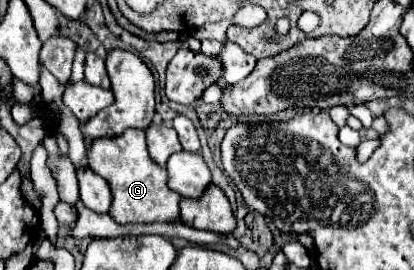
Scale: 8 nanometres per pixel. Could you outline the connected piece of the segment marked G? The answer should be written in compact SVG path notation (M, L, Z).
M126 129L118 137L102 137L94 139L92 147L88 149L88 163L94 173L104 177L112 191L112 207L110 215L116 223L152 223L152 221L172 221L180 215L180 195L166 187L166 169L158 167L150 159L144 131Z

